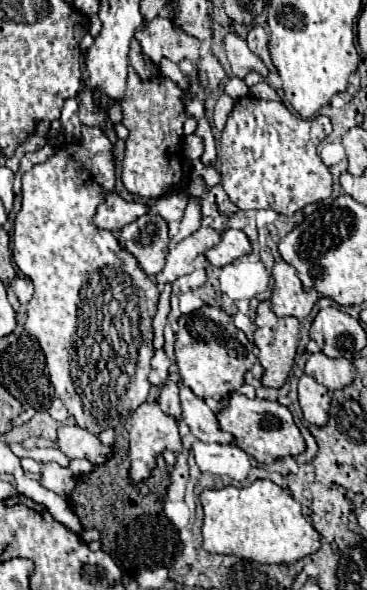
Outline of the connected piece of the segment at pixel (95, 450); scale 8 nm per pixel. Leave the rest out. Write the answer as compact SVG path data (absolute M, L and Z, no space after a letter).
M67 424L59 428L57 438L59 450L67 454L67 458L87 458L91 464L103 464L111 458L113 450L105 446L97 434L91 434L77 424Z

